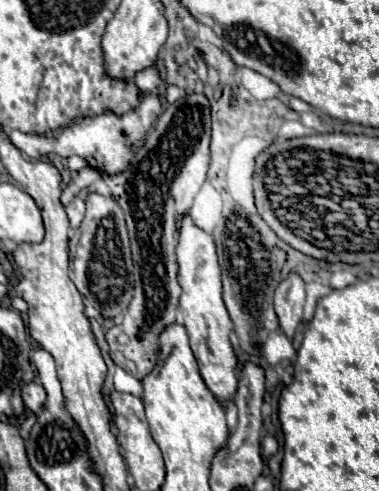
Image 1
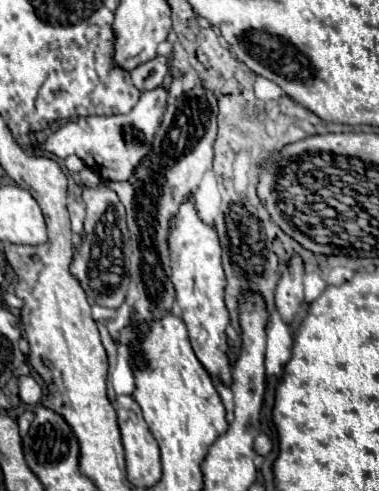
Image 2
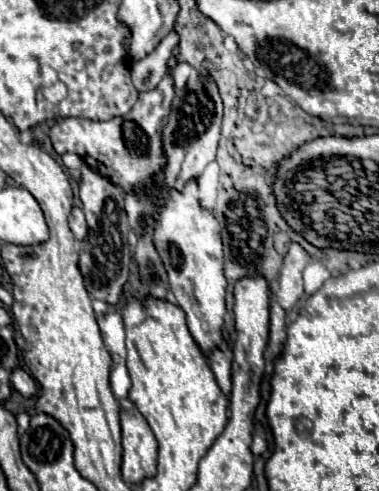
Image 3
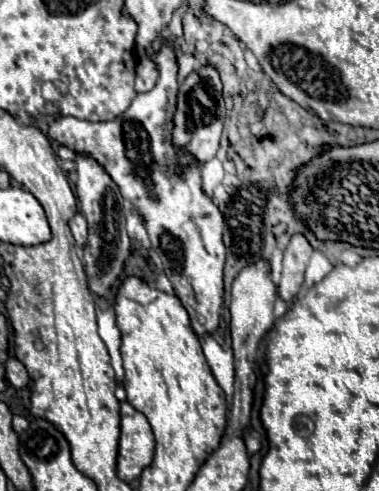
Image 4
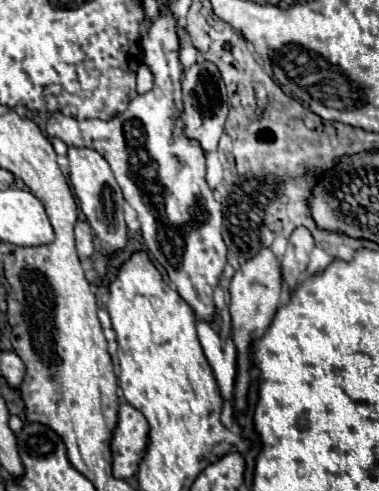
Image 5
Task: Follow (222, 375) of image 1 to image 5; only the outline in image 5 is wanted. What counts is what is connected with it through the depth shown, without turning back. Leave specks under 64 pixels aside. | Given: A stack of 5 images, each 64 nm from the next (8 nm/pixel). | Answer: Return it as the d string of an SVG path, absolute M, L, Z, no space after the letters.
M164 10L164 14L150 26L148 34L142 36L142 54L144 62L150 66L154 74L154 88L142 96L136 96L128 110L120 116L104 122L104 120L76 120L70 116L64 116L60 112L52 114L46 132L52 138L60 138L66 146L76 148L94 148L112 168L116 182L126 198L126 202L138 212L138 220L142 224L142 236L146 240L148 250L154 254L154 258L164 266L168 278L176 284L176 292L186 300L186 304L192 308L192 312L204 320L212 322L216 314L214 306L214 288L220 282L220 274L226 264L226 244L222 240L222 208L214 200L212 190L208 188L204 174L206 174L206 156L198 144L192 140L186 140L183 133L183 124L180 119L180 104L182 104L182 92L180 92L180 80L182 80L182 64L178 60L178 34L176 34L176 22L172 20L170 12Z

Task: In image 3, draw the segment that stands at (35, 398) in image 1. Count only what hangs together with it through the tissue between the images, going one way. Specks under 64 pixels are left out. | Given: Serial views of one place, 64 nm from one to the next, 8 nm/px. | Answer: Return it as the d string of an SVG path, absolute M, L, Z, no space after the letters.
M18 368L16 372L12 372L12 384L24 398L34 398L38 392L34 378L24 368Z

